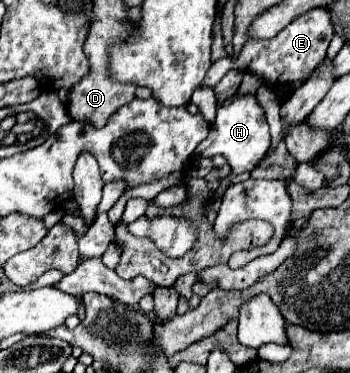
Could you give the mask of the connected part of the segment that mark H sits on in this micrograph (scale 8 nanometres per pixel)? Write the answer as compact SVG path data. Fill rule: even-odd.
M237 96L227 108L225 106L217 108L217 118L211 124L211 132L199 144L195 154L205 158L209 158L211 154L223 154L227 158L227 164L231 166L231 176L235 178L243 172L255 170L259 162L267 156L269 146L271 146L269 124L265 122L265 114L257 104L255 96Z

